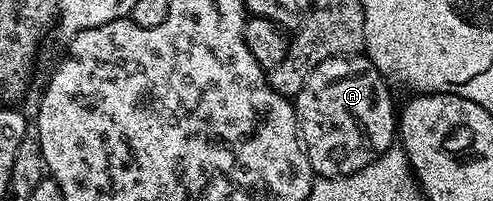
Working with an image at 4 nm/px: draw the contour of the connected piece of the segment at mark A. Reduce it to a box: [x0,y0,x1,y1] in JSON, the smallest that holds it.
[293,54,397,176]

